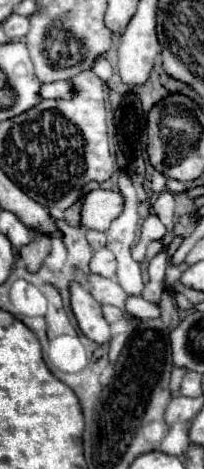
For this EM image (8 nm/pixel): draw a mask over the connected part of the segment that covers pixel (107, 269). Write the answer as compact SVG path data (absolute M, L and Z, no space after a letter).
M101 248L93 254L91 258L91 272L93 274L99 274L99 276L105 276L105 278L111 278L115 276L115 270L117 270L117 260L113 258L113 252L107 250L107 248Z

